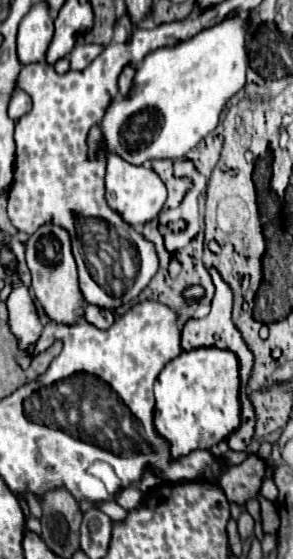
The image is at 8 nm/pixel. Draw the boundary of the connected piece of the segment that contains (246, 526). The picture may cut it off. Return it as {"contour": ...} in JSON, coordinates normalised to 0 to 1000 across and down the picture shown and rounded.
{"contour":[[[829,916],[829,919],[816,923],[816,930],[809,930],[809,948],[816,948],[823,966],[836,966],[836,962],[863,952],[863,927],[857,927],[850,916]]]}

